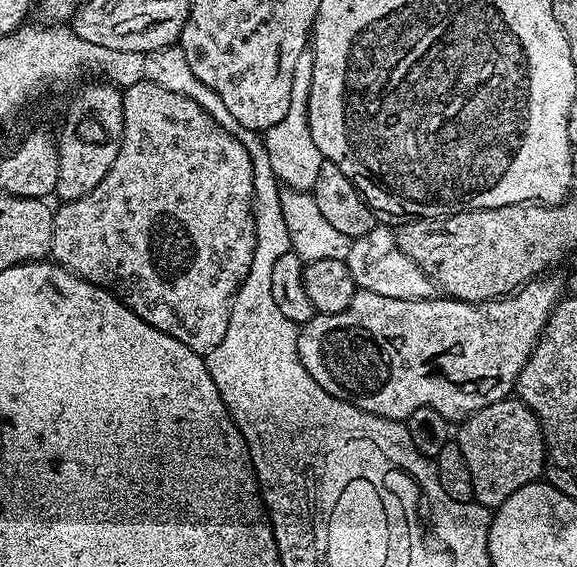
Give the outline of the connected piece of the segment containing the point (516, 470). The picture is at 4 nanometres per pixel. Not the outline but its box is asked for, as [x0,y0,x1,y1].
[455,397,545,509]

